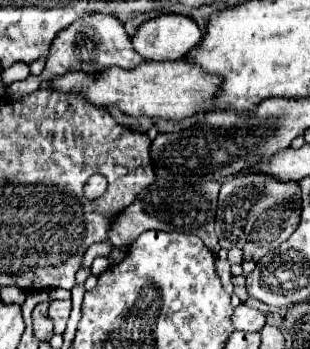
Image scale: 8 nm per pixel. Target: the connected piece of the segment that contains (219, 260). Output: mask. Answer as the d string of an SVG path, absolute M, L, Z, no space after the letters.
M221 249L216 254L215 269L221 281L223 289L225 289L227 293L233 293L234 286L231 281L232 279L231 265L228 262L227 254L228 250L226 249Z

